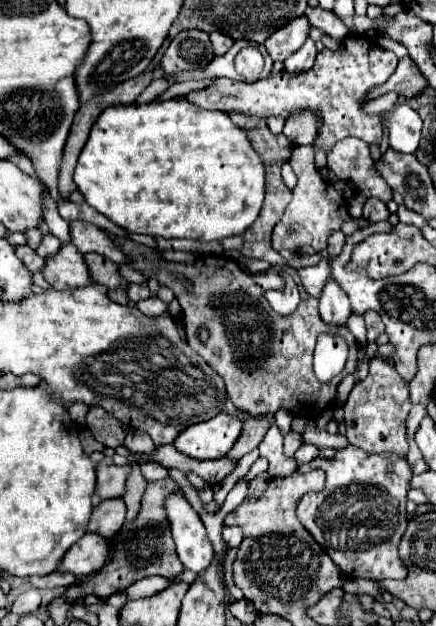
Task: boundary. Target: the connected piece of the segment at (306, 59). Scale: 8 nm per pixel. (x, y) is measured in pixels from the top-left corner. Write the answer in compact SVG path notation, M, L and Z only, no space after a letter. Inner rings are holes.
M307 38L305 44L301 46L301 50L295 52L295 54L291 54L291 56L283 62L283 64L285 64L283 70L287 70L287 72L305 72L305 70L309 70L309 68L313 66L315 56L317 56L315 42L313 42L311 38Z

